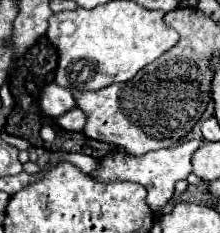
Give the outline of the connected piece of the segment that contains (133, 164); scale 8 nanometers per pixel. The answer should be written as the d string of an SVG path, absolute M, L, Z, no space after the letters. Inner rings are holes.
M186 141L184 145L176 145L176 147L168 147L168 149L158 149L158 151L150 151L142 157L134 157L128 155L124 151L116 151L108 157L102 159L102 167L92 173L94 179L98 181L106 181L106 183L114 183L114 181L136 181L140 185L144 185L144 189L148 191L148 205L150 209L160 209L164 207L170 197L174 195L174 185L180 179L186 179L192 173L192 153L202 145L204 141Z

